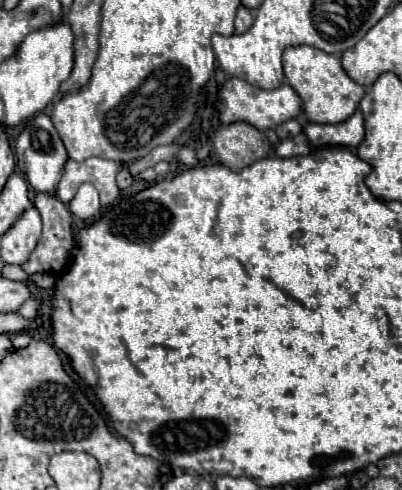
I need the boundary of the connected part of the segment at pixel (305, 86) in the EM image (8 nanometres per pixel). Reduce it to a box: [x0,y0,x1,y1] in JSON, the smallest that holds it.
[283,46,365,124]

